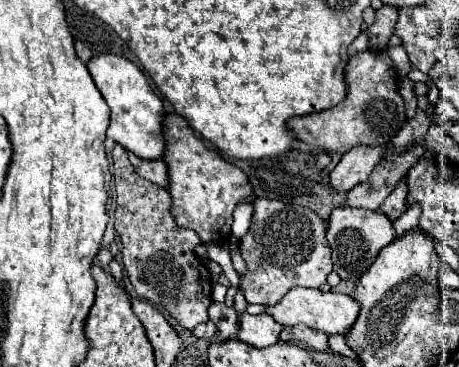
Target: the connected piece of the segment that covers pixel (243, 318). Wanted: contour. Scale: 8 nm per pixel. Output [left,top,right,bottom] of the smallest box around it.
[238,312,284,348]

